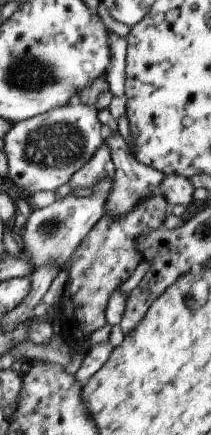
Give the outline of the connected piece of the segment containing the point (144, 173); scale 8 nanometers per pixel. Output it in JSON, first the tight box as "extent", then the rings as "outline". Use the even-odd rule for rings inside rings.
{"extent":[103,131,164,217],"outline":[[[105,131],[103,136],[105,145],[109,149],[109,155],[111,156],[110,162],[113,163],[114,167],[114,174],[110,179],[111,189],[109,189],[109,195],[107,195],[107,201],[105,201],[103,216],[119,217],[119,215],[129,213],[143,199],[149,199],[149,197],[159,194],[159,183],[161,183],[164,174],[152,167],[145,167],[145,165],[137,163],[129,150],[127,150],[127,145],[119,133]]]}

